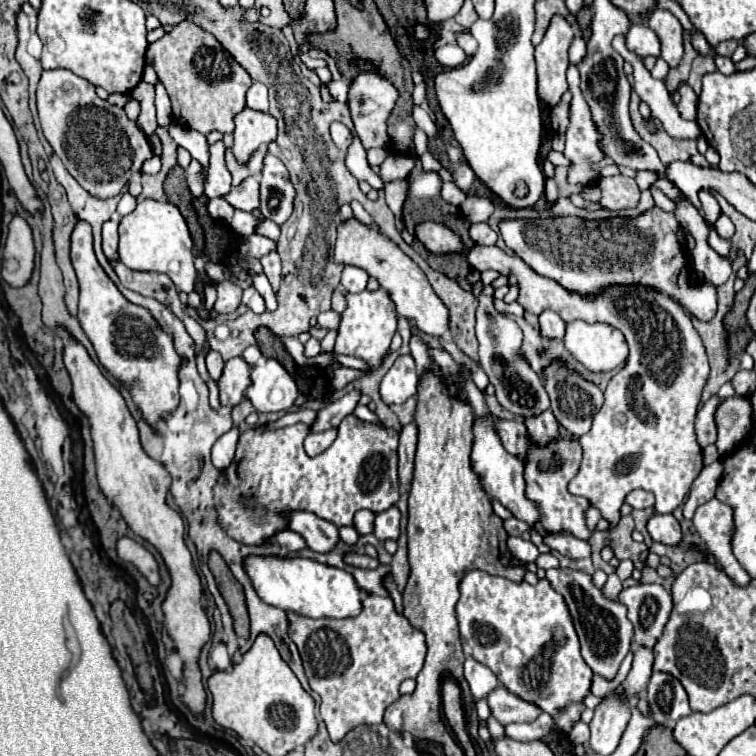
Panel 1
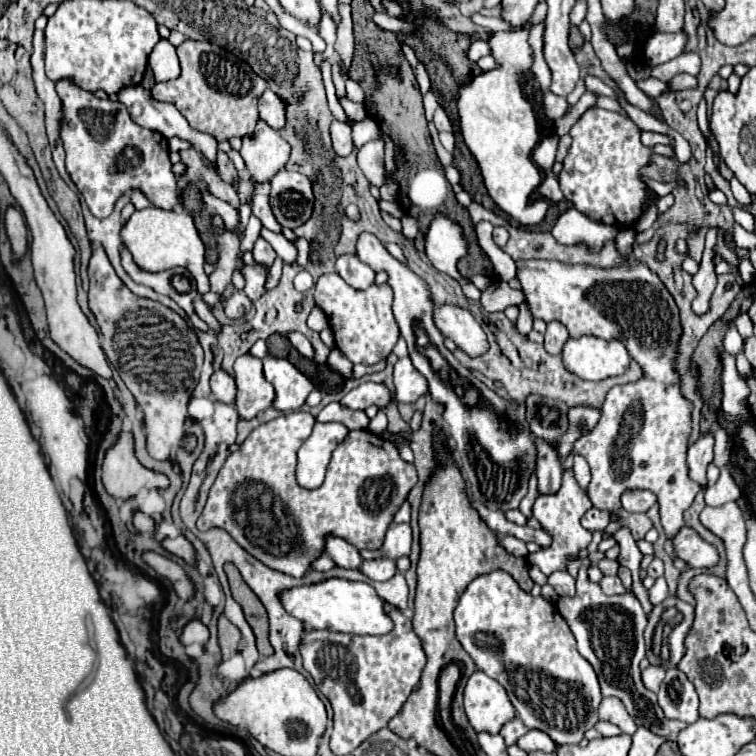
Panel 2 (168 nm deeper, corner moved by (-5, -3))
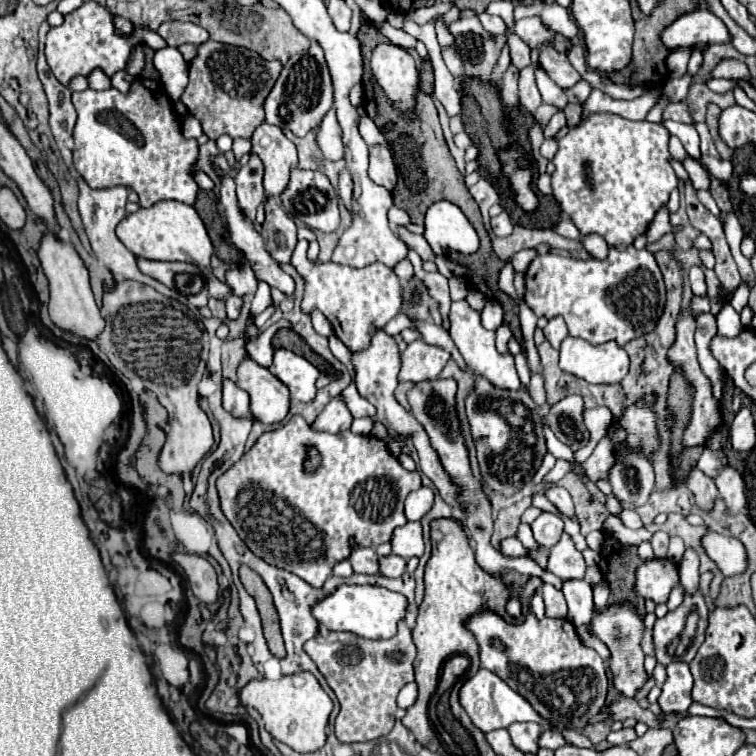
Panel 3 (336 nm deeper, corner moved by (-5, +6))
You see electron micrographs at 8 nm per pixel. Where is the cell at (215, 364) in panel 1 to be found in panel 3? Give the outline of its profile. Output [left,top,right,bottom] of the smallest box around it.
[222,378,248,416]

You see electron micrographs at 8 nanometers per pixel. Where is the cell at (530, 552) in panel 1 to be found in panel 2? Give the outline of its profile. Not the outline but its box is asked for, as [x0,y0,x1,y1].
[527,471,592,575]

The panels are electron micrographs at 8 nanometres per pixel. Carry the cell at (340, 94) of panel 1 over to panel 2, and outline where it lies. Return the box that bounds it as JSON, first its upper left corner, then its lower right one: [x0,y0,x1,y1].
[346,79,364,103]

